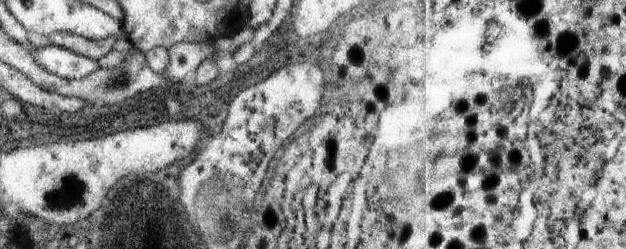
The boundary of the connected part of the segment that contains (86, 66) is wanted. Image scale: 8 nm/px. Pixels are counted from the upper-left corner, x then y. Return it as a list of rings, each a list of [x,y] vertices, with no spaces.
[[[53,44],[35,49],[30,56],[39,67],[63,79],[83,79],[100,68],[97,61]]]

